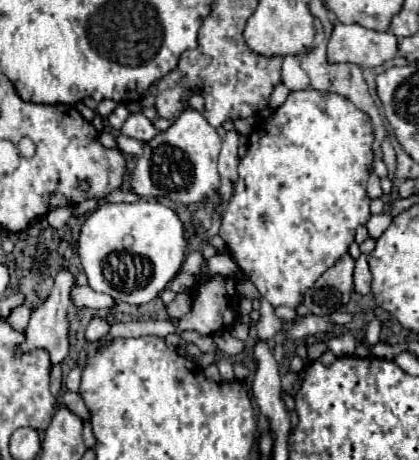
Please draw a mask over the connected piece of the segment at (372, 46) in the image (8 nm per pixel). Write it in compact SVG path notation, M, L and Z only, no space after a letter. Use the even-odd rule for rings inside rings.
M335 23L327 43L327 63L355 63L363 69L383 65L395 53L395 35L371 31L361 25Z

